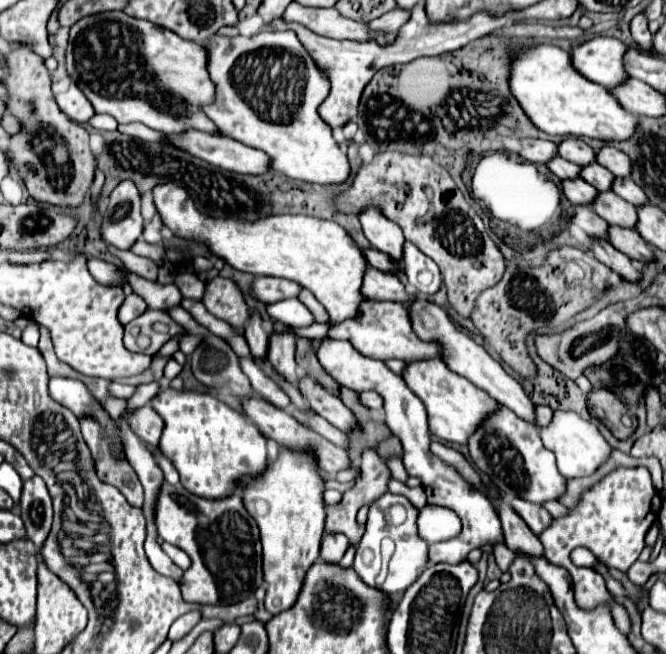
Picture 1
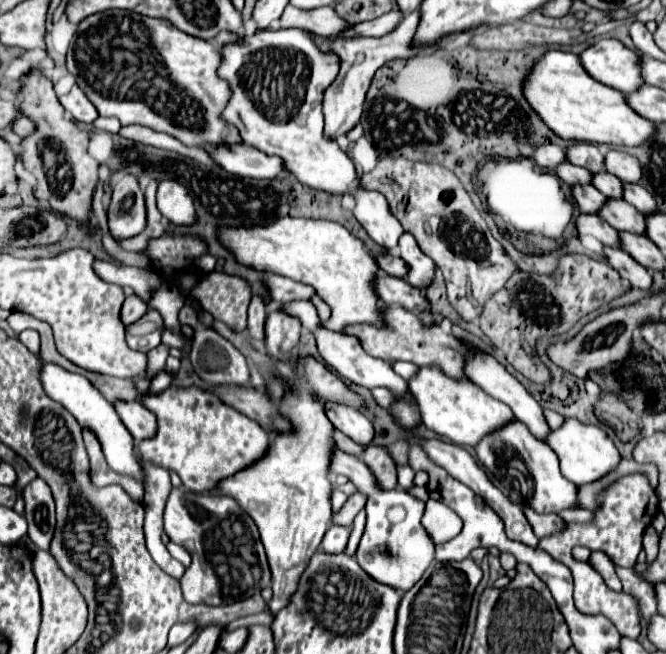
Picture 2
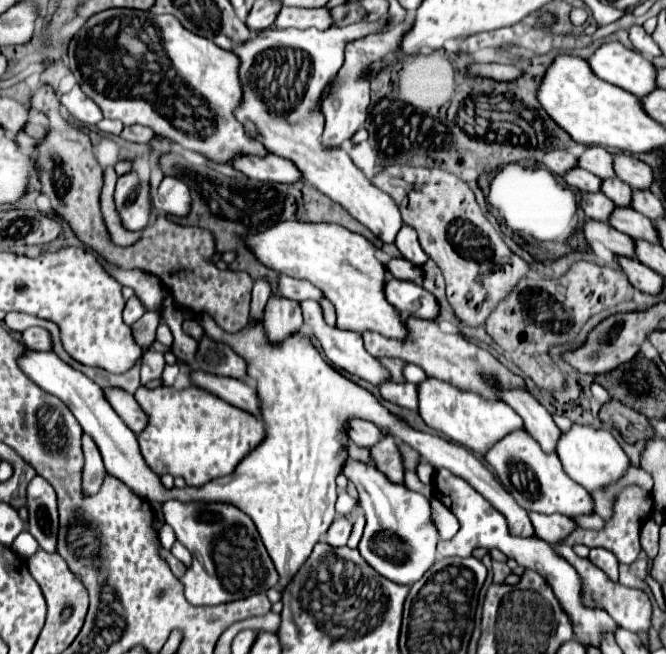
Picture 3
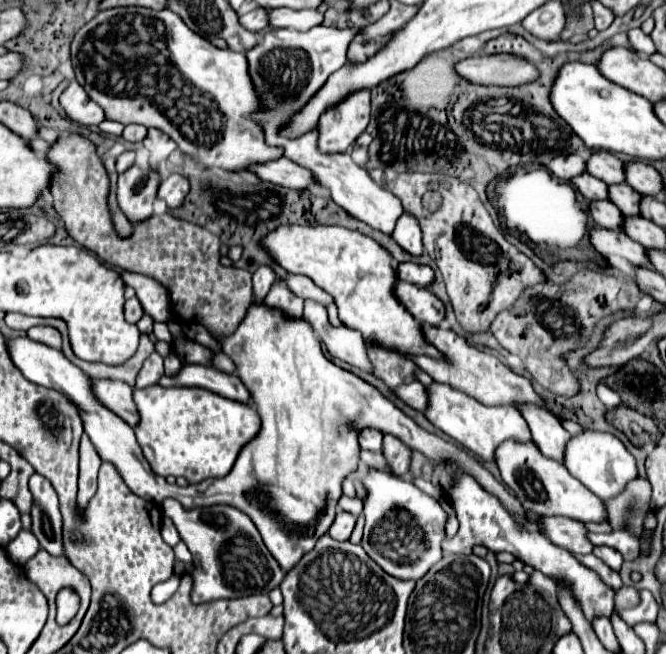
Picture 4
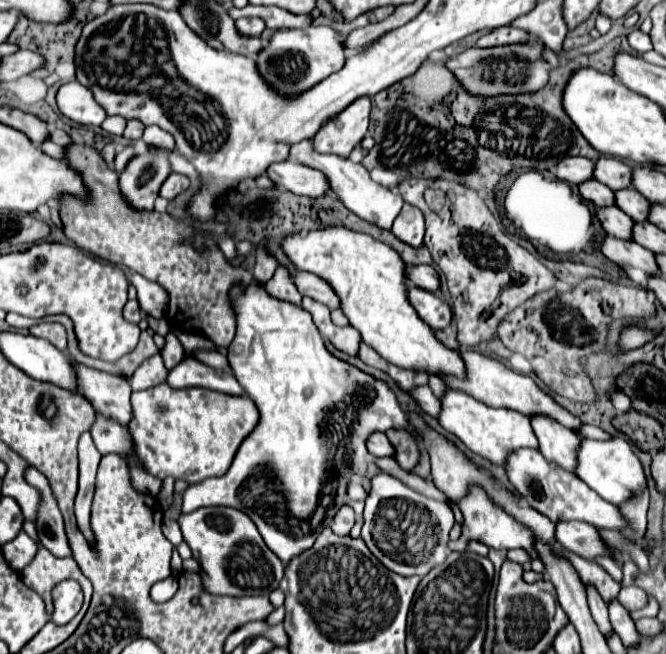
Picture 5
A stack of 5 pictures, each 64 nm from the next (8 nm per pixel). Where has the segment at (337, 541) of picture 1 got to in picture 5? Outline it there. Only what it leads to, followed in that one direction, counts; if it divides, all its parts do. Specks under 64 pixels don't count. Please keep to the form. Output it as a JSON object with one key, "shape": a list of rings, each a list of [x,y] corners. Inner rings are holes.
{"shape":[[[342,506],[334,516],[334,522],[330,528],[342,536],[342,534],[348,534],[352,526],[354,526],[354,510],[350,506]]]}

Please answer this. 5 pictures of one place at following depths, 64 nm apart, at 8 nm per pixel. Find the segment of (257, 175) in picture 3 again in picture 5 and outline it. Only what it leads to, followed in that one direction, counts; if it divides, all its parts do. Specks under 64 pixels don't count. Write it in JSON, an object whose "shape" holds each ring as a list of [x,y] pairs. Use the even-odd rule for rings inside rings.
{"shape":[[[284,160],[278,164],[272,164],[266,172],[272,182],[278,188],[286,188],[294,194],[300,196],[308,196],[308,198],[320,198],[326,192],[330,192],[326,176],[310,166],[292,162],[292,160]]]}

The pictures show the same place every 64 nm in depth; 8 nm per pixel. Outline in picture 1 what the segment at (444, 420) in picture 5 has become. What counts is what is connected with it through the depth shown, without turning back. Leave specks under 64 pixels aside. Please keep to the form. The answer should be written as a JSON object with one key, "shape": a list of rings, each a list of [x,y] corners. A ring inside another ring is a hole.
{"shape":[[[438,358],[408,364],[402,378],[408,384],[408,388],[424,402],[430,432],[446,442],[466,444],[466,440],[476,432],[478,424],[482,424],[482,420],[490,418],[500,408],[500,404],[494,402],[494,398],[486,396],[486,392],[470,384],[470,380],[450,372],[446,364],[442,364],[442,360]]]}

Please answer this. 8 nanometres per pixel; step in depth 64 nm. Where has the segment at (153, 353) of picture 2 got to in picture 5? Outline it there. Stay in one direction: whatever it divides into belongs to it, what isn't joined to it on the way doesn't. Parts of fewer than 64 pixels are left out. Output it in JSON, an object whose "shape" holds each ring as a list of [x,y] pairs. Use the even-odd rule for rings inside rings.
{"shape":[[[154,354],[138,366],[138,370],[130,378],[130,386],[132,390],[146,390],[146,388],[166,382],[166,376],[168,376],[168,370],[162,362],[162,356]]]}

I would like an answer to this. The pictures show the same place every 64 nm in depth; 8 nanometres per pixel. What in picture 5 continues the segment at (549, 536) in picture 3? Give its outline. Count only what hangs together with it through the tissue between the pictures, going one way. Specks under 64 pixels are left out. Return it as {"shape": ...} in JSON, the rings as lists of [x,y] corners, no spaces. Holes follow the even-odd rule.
{"shape":[[[558,522],[556,524],[556,540],[570,552],[576,552],[578,556],[586,560],[594,560],[598,556],[612,558],[610,552],[606,552],[606,542],[602,540],[598,528],[586,522]]]}

